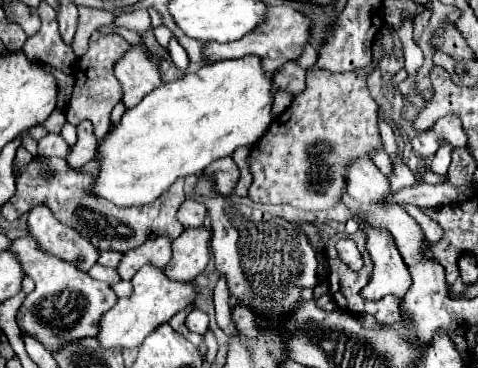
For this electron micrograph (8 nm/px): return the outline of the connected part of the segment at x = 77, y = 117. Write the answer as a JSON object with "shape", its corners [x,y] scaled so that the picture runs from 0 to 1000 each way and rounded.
{"shape":[[[201,84],[188,98],[188,130],[159,168],[159,185],[155,185],[159,190],[155,196],[159,228],[155,228],[155,250],[142,277],[138,326],[155,342],[163,342],[172,326],[190,329],[205,383],[211,383],[230,351],[234,293],[255,266],[251,226],[238,204],[238,174],[247,158],[259,152],[259,141],[268,130],[272,130],[272,120],[253,98],[245,92],[218,95]]]}

